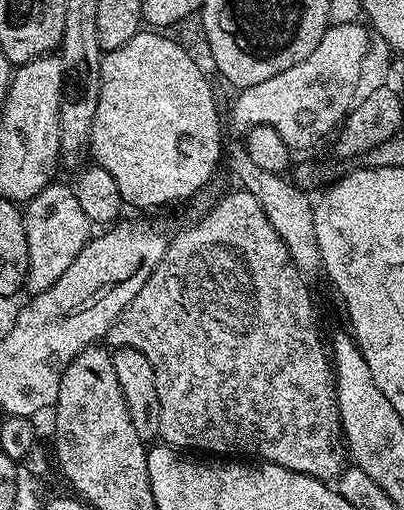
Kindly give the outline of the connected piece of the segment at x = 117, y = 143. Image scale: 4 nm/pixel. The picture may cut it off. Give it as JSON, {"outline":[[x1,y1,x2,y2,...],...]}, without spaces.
{"outline":[[140,30,125,46,104,51,101,62,101,78,99,79,101,94,97,98,97,118,93,118,93,130,91,131,91,143,89,145,90,155,94,163,100,164,117,182,117,190,121,190,121,198,124,205,135,208,159,208,162,204,171,204,174,200,187,200,194,192,199,192,211,180,215,167,220,167,221,157,225,152,225,139,219,133,219,110,215,106,215,98,211,90,211,84,207,81,205,73,199,69,199,64,178,44,170,40,167,34,159,30]]}

